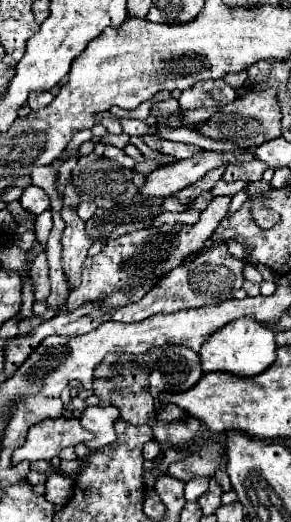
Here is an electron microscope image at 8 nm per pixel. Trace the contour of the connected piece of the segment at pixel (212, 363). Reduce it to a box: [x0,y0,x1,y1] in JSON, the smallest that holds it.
[199,317,275,375]

